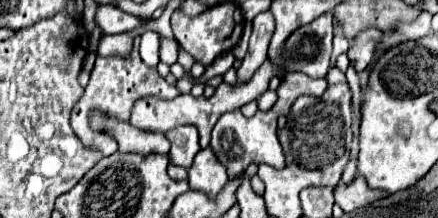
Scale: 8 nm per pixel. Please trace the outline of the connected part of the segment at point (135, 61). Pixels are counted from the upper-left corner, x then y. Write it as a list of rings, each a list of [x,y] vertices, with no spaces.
[[[135,37],[132,55],[128,59],[120,59],[120,57],[102,57],[95,61],[94,69],[92,69],[92,79],[84,91],[84,97],[78,101],[78,105],[72,111],[72,129],[76,131],[76,135],[92,149],[102,151],[106,157],[118,151],[118,143],[116,139],[112,139],[112,135],[104,133],[104,131],[92,131],[90,127],[90,115],[100,111],[106,113],[108,117],[116,119],[116,121],[128,121],[132,107],[138,99],[144,97],[160,97],[160,99],[174,99],[180,95],[175,85],[168,85],[160,73],[152,67],[144,67],[139,53],[140,37]]]

